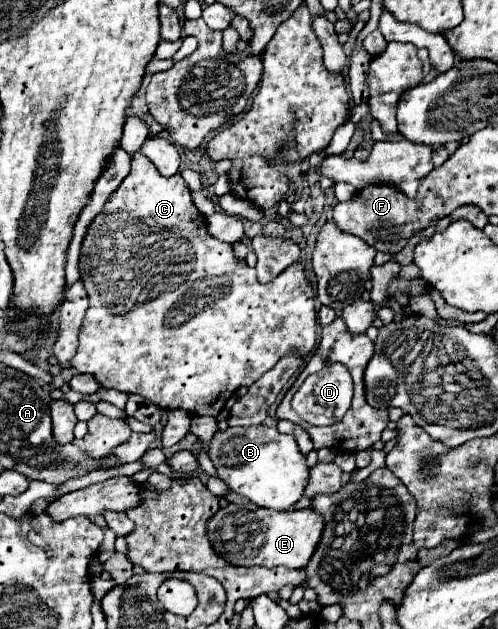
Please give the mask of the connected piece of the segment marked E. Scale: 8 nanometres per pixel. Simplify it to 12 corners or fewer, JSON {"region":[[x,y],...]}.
{"region":[[222,509],[206,523],[236,567],[302,569],[322,535],[312,509]]}

